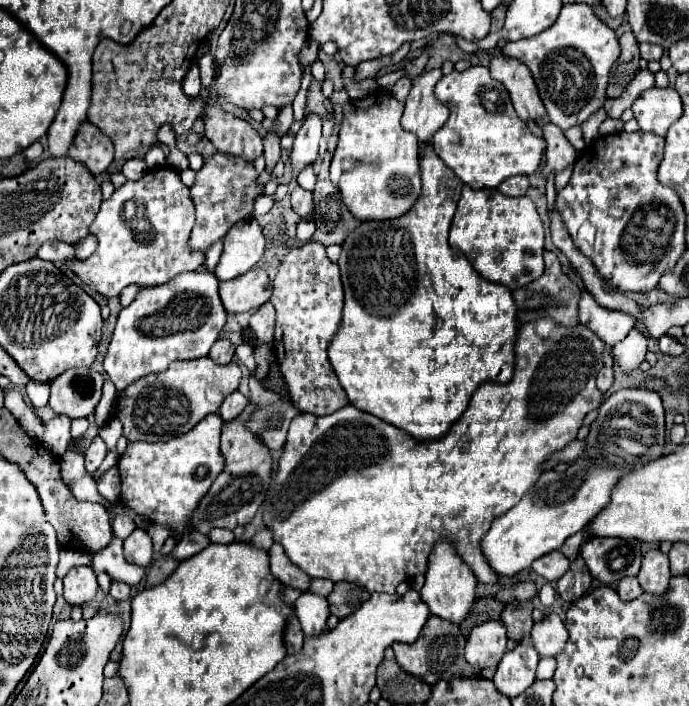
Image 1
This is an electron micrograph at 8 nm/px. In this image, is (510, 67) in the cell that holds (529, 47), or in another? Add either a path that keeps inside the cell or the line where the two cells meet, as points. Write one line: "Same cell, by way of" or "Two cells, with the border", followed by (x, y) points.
Two cells, with the border (490, 59), (493, 56), (503, 55), (518, 58), (525, 66), (528, 66), (537, 85), (541, 100), (547, 109), (546, 120)

